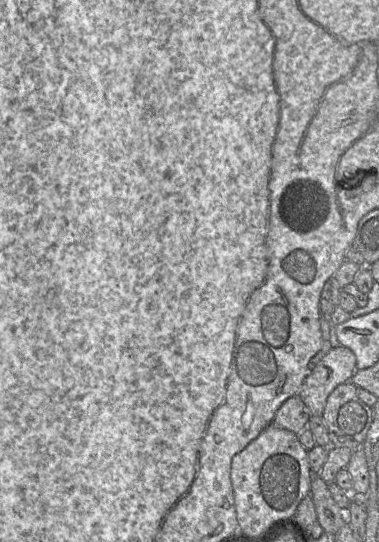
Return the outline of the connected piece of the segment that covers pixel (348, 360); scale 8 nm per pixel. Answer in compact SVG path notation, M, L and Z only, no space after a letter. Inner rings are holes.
M346 347L332 348L305 378L298 396L311 416L321 416L329 394L340 384L351 381L356 356Z

